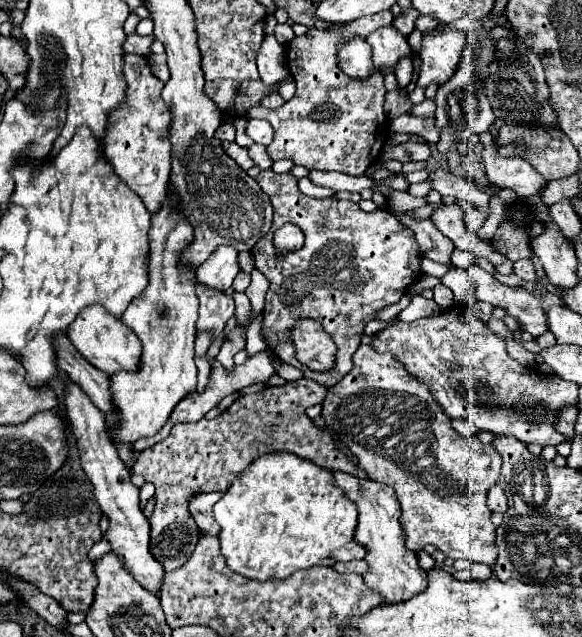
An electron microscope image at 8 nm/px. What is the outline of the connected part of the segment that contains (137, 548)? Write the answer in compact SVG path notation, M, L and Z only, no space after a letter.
M75 384L67 388L65 402L67 402L69 420L73 424L73 432L79 442L83 470L95 486L95 498L97 498L101 510L109 518L109 528L105 532L105 538L111 544L111 552L123 560L123 566L129 570L129 574L139 578L139 584L145 590L149 590L151 594L159 594L161 586L163 586L165 570L163 570L163 564L159 564L153 558L153 554L149 552L151 526L139 506L139 488L135 488L129 482L131 472L127 470L127 466L123 466L123 460L119 458L111 438L107 438L107 434L103 434L105 416L99 408L95 408L91 404L91 400Z

